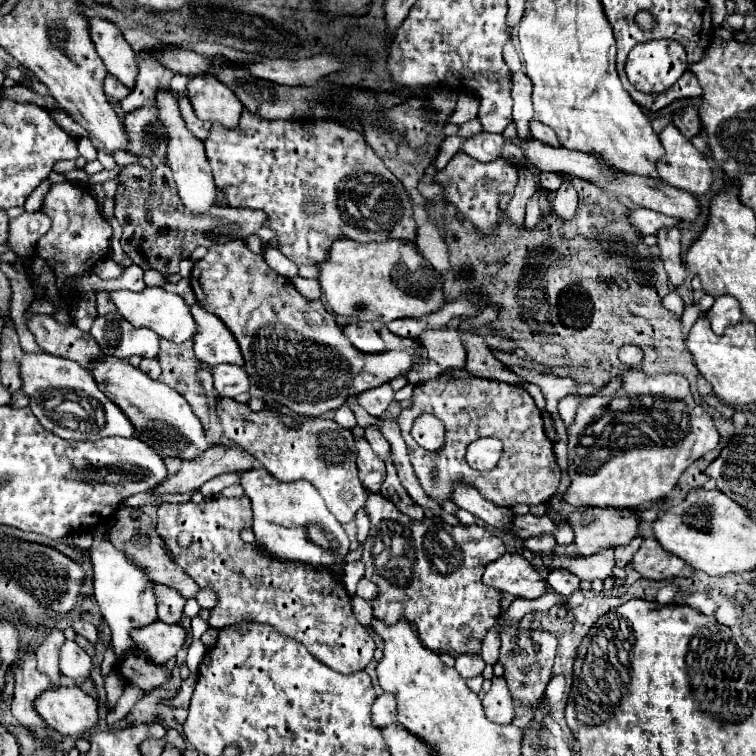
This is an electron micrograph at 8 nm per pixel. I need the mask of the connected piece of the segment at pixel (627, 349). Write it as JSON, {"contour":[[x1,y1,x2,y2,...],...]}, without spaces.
{"contour":[[624,346,624,350,620,350,620,360,622,360,622,364,626,364,626,366,638,366,640,364,640,360,642,360,642,350,638,348,638,346]]}

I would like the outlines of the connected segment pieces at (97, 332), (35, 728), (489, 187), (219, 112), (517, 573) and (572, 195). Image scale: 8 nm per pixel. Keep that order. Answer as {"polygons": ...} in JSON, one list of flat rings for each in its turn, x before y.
{"polygons":[[[116,312,108,316,98,316,92,324,92,336,100,344,102,354,130,358,156,358,160,336,146,328,130,326,122,316]],[[28,648,14,670,14,700,12,700,12,714,26,724,38,738,48,738,46,728,44,728,44,720,36,714,34,710,34,698,44,692,44,688,50,688,52,680,48,680,48,676,44,676,38,668,36,668,36,656,34,652]],[[458,150,452,156,452,160,446,164,446,168,440,170,434,176,434,180,444,186,446,200,462,214,462,218,466,222,470,222,472,226,480,228,480,232,490,234,490,232,496,232,494,226,496,226,498,216,500,216,498,192,510,192,512,194,514,188,516,188,518,172,516,165,502,157,492,162,482,163]],[[196,75,196,80,188,82,188,100,200,120,236,128,242,103,214,75]],[[506,552,498,560,490,562,482,580,486,586,526,600,536,600,548,590,544,576,516,552]],[[562,182,562,186,558,188,558,194,556,194,556,200,554,200,554,210,558,212,560,218,564,220,570,220,574,214,576,214,576,204,578,204,578,196,576,196,576,190,570,182]]]}

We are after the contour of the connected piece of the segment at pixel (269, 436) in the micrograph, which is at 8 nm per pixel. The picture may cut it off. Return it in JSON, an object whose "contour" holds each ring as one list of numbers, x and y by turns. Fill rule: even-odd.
{"contour":[[216,398,212,410,220,416,224,436,248,452,280,482,308,480,326,500,326,508,340,524,354,520,356,512,366,502,366,488,360,484,356,468,354,436,348,428,338,426,330,418,304,420,300,430,286,428,276,412,252,412,246,402,238,404,232,398]]}

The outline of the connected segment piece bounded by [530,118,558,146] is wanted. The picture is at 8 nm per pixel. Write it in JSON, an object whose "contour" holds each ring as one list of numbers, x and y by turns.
{"contour":[[536,118,530,120,530,134,532,134,536,140,540,140,540,142,552,142,552,144,558,146,556,134,554,134,546,124,542,124,542,122,536,120]]}

